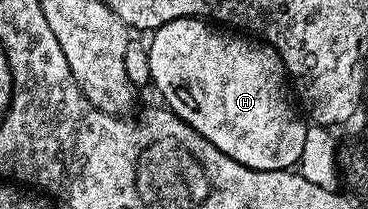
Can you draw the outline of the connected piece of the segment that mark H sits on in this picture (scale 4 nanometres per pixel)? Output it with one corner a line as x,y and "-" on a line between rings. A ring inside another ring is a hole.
178,18
161,24
146,43
150,85
159,89
166,109
172,110
182,122
193,127
225,157
250,170
292,169
301,156
308,123
297,113
293,102
291,107
287,99
289,75
283,68
281,56
262,40
234,38
231,34
218,34
214,28
201,18

